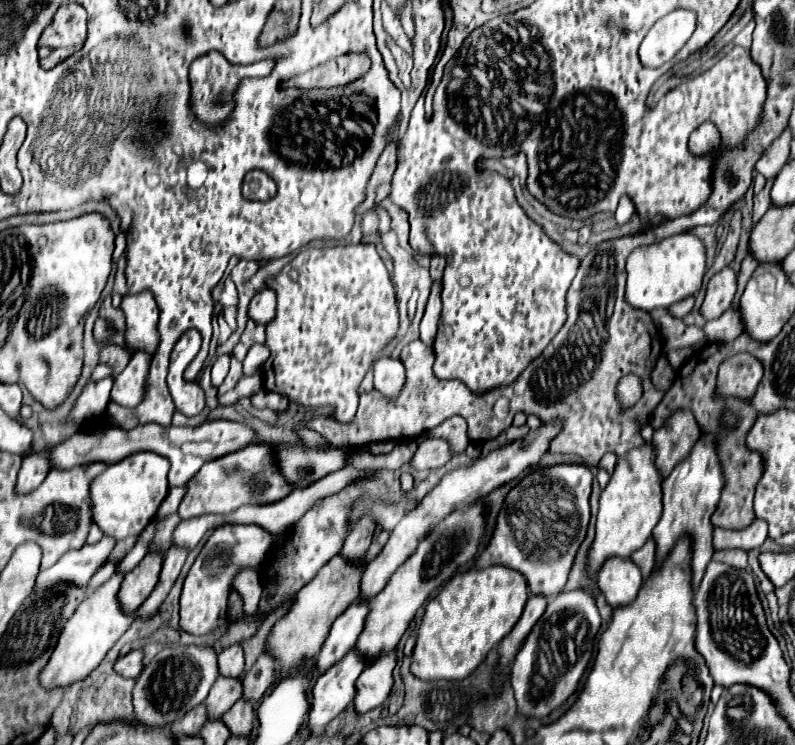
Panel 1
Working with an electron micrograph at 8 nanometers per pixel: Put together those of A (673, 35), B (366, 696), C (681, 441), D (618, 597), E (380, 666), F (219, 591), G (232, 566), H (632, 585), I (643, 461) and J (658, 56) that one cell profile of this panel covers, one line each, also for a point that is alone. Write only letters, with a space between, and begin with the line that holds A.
A J
B E
C
D H
F G
I

